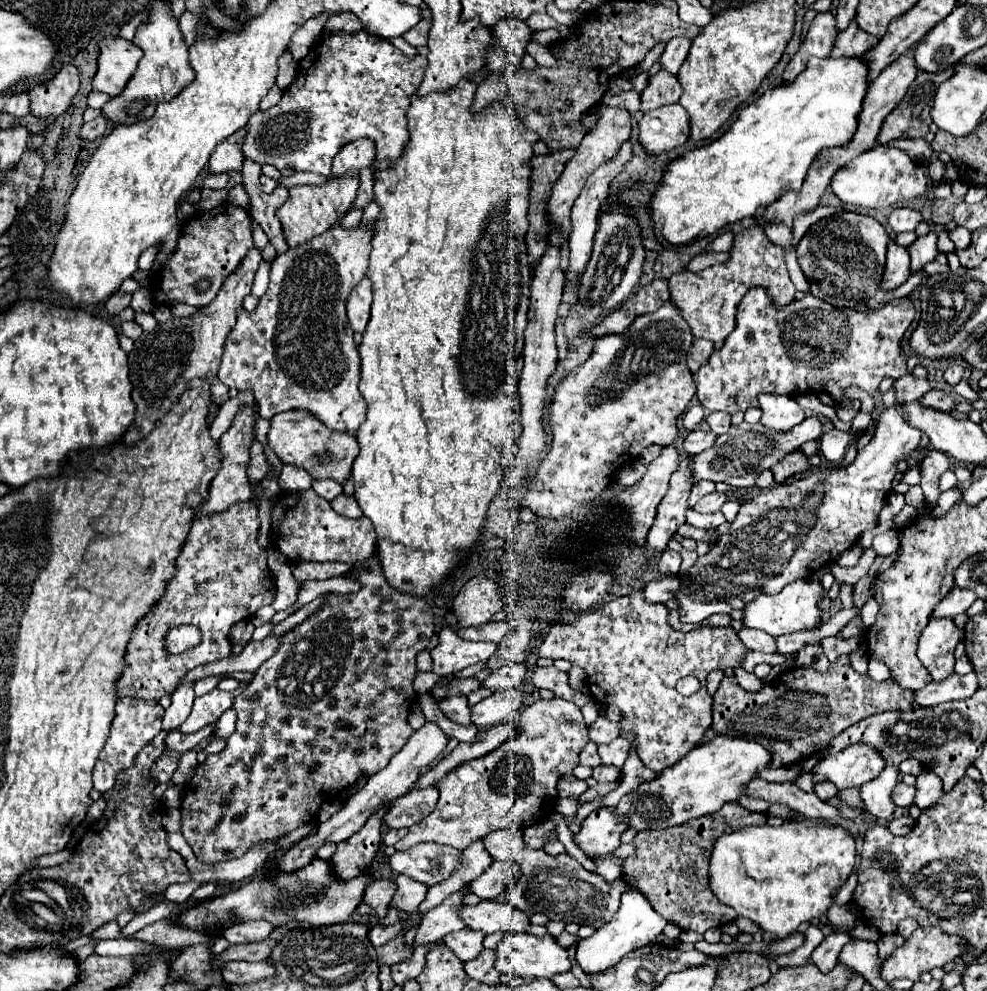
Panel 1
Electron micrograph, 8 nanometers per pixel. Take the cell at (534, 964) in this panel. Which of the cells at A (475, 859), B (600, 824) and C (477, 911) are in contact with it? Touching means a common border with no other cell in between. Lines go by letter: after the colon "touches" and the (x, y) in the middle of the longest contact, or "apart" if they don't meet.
A: apart
B: apart
C: touches (515, 931)

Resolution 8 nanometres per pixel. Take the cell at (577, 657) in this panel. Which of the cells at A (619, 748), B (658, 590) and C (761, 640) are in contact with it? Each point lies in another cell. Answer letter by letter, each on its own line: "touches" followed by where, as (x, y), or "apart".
A: touches (627, 738)
B: touches (648, 602)
C: touches (740, 641)

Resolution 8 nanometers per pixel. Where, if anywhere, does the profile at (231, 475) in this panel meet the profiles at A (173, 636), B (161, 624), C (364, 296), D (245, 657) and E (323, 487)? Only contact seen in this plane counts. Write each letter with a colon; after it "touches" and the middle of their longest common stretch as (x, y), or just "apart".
A: apart
B: touches (223, 510)
C: apart
D: apart
E: apart

